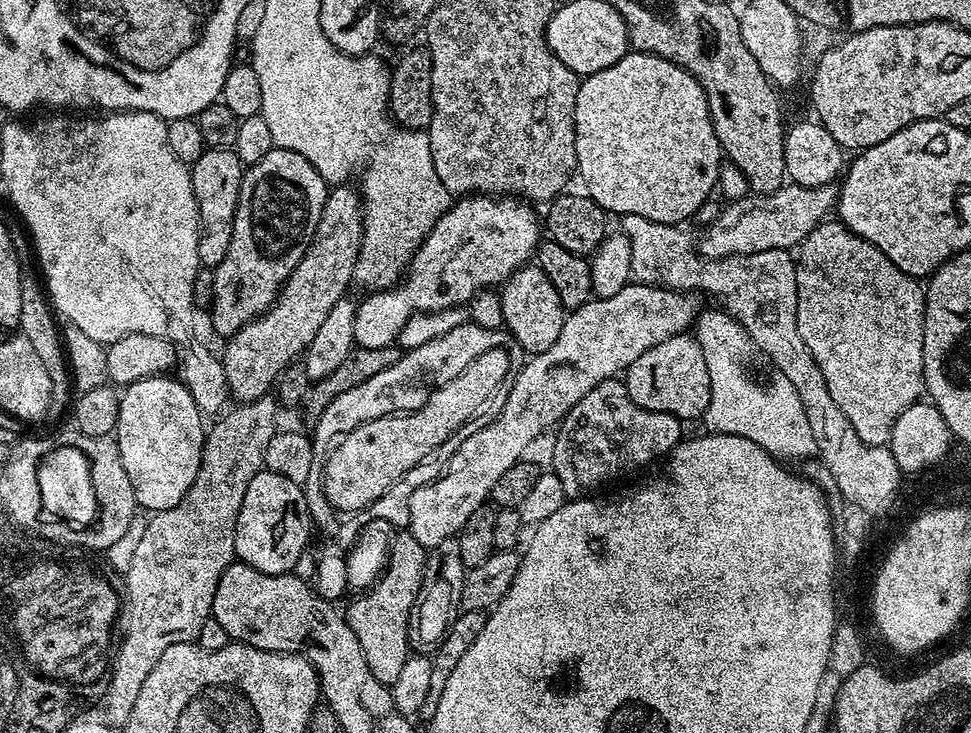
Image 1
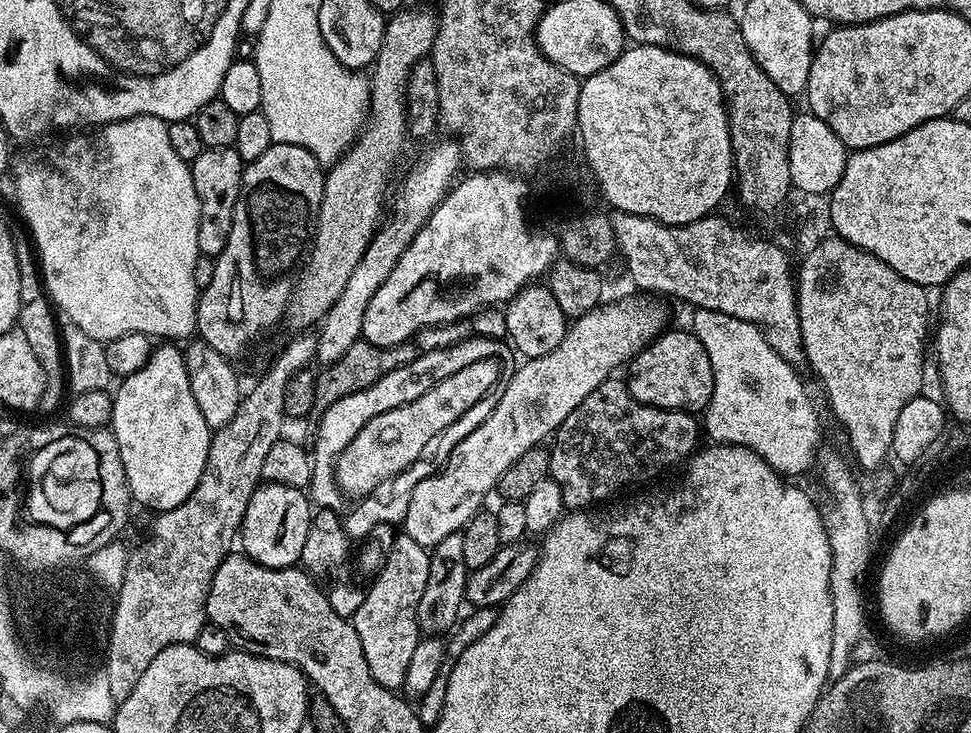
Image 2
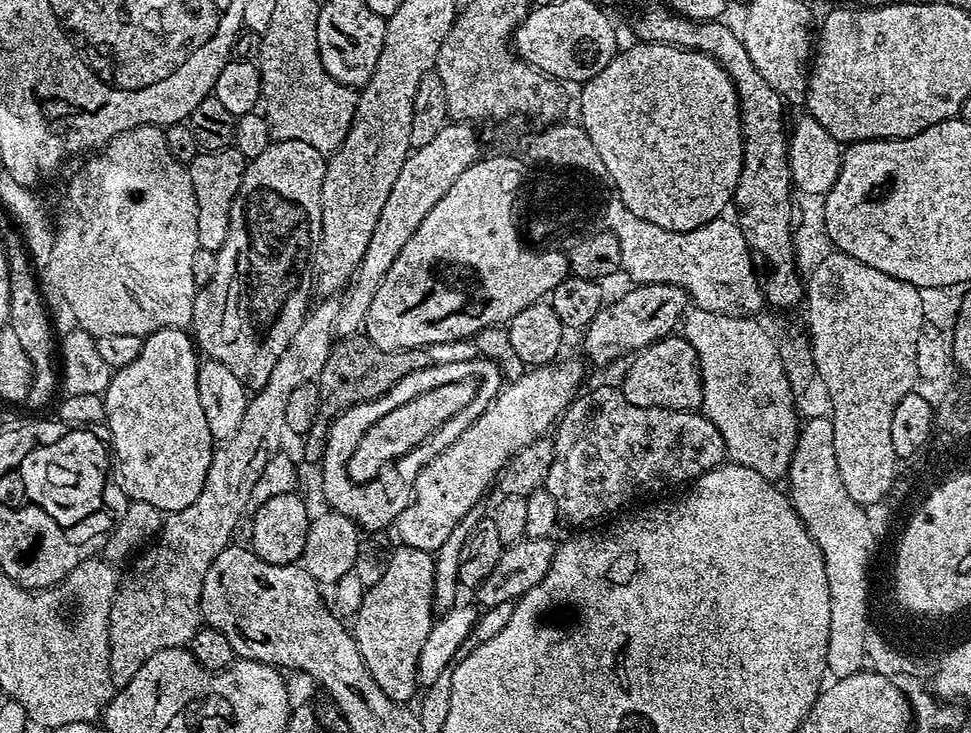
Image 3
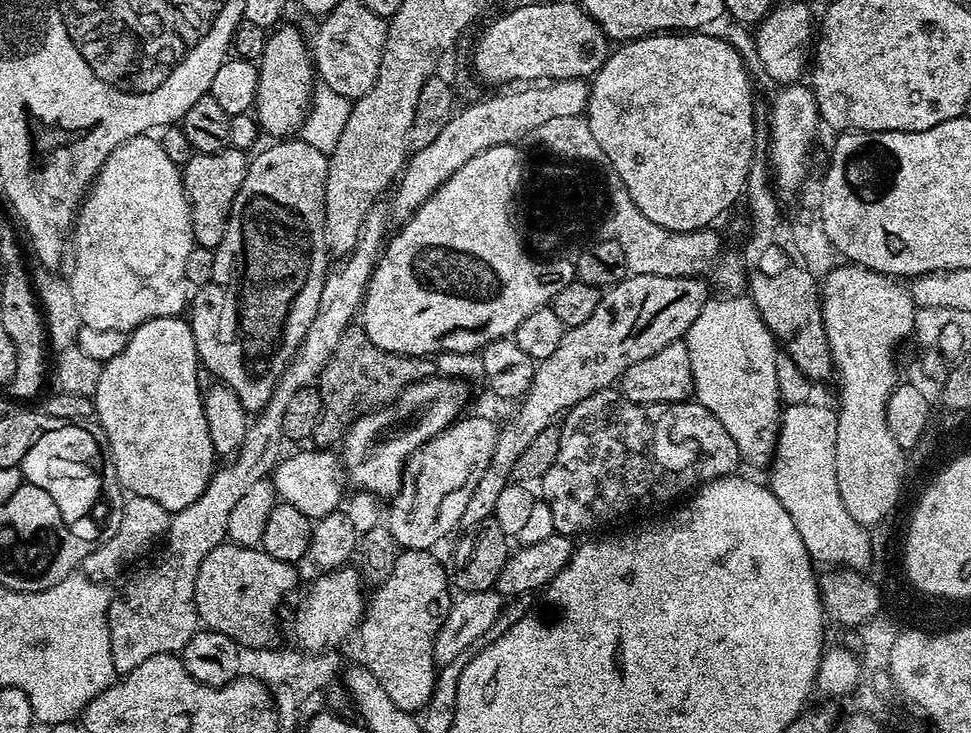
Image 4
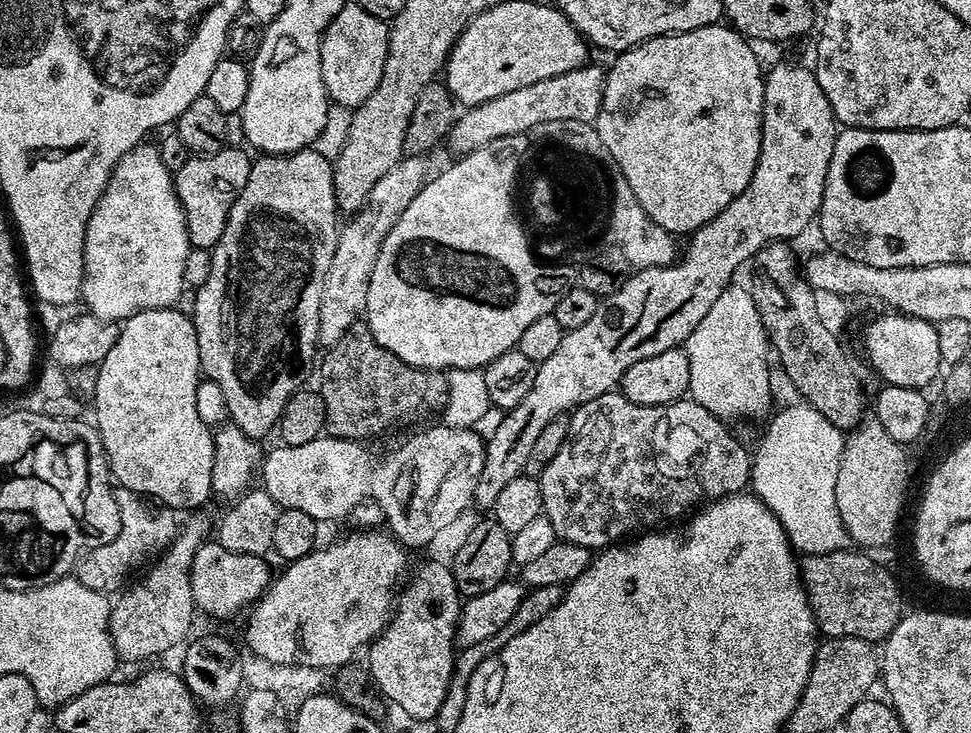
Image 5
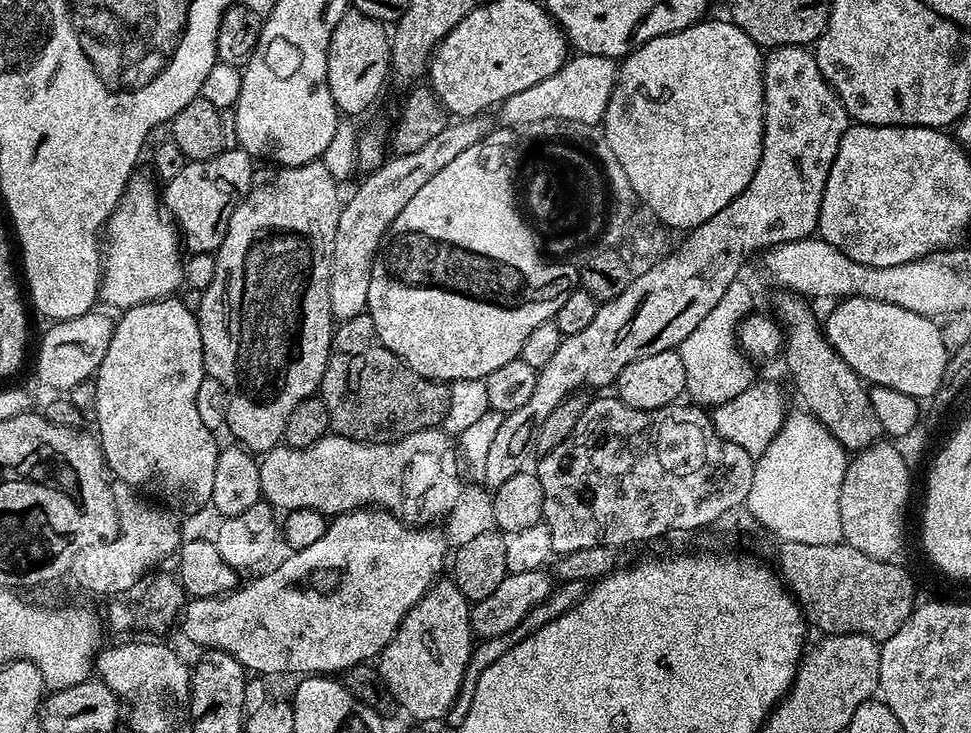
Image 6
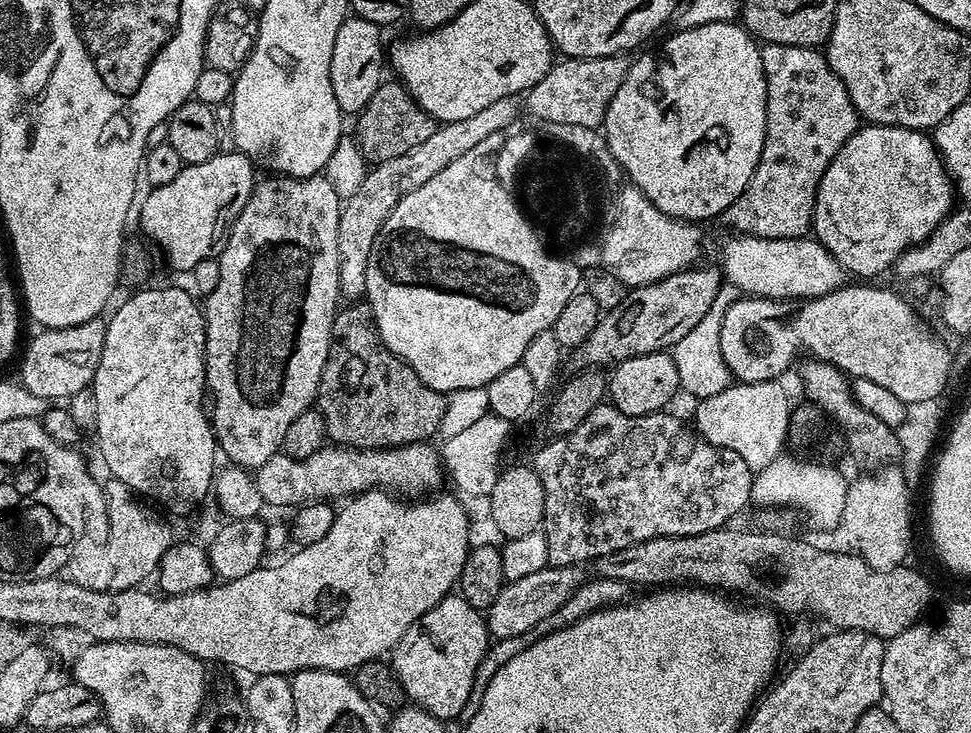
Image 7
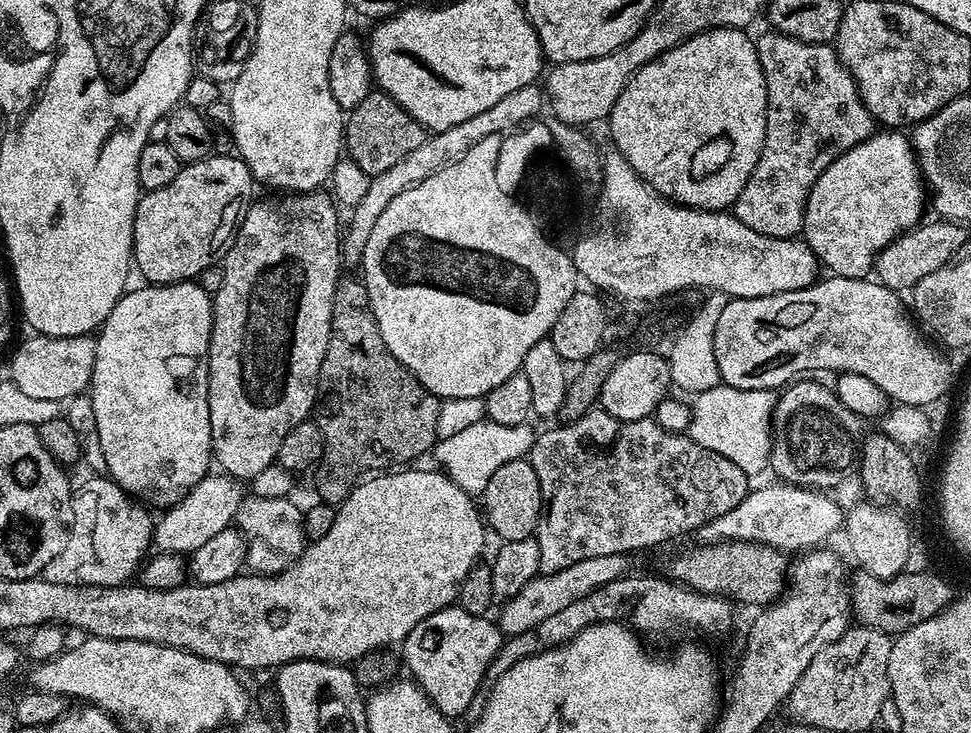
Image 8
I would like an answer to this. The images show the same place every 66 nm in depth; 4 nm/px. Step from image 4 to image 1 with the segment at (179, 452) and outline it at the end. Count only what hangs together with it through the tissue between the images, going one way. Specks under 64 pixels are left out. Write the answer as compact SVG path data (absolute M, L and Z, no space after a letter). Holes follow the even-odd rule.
M168 374L148 376L145 380L139 380L138 382L127 385L127 387L123 389L120 398L118 422L116 423L116 431L114 433L114 439L120 451L120 457L122 458L122 466L126 470L126 474L130 474L130 486L134 486L136 503L141 509L149 508L144 510L152 514L161 512L162 510L170 510L170 506L178 506L178 502L182 502L186 490L190 490L190 486L198 474L198 466L202 462L202 450L204 449L204 438L206 435L206 423L204 424L205 417L198 410L194 398L190 398L190 390L184 384L183 379L176 378L176 380L171 380L172 378L173 377Z

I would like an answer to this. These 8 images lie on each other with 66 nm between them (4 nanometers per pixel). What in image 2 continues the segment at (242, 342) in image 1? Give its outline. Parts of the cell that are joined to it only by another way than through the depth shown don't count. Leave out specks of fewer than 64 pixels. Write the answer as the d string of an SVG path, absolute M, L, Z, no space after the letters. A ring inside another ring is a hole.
M405 6L395 13L384 25L384 37L382 38L382 46L376 55L375 64L370 68L370 83L372 85L372 107L369 111L367 120L364 121L364 131L357 136L356 141L352 143L351 148L327 169L324 177L324 189L322 190L322 202L318 210L318 222L316 223L316 235L312 237L312 247L306 256L306 263L303 265L302 271L299 273L298 279L294 285L294 295L291 304L288 305L286 313L286 324L289 324L293 329L293 333L300 334L305 330L312 330L319 325L324 316L330 310L330 306L334 306L334 302L338 302L338 294L342 294L346 282L350 279L350 274L354 274L354 266L358 266L358 262L362 262L362 254L366 254L366 246L370 246L372 236L376 233L378 225L381 223L382 215L380 216L380 203L384 200L384 191L388 188L388 179L392 176L392 171L396 168L396 163L400 160L400 151L404 148L404 140L409 139L408 134L408 119L404 113L406 101L408 98L408 81L412 78L412 71L414 66L419 64L421 60L425 59L431 53L436 38L436 25L438 23L438 16L435 11L431 12L428 8L411 8Z

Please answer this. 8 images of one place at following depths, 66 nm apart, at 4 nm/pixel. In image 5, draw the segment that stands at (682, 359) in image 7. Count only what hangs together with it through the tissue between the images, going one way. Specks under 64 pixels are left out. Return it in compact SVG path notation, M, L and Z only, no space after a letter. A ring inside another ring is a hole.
M739 282L728 285L722 294L718 294L714 306L706 313L706 318L698 322L698 326L686 341L686 351L690 358L690 382L688 392L691 399L697 400L710 414L719 416L725 422L744 420L747 416L769 415L768 407L772 404L772 376L768 373L768 356L770 360L770 341L768 331L762 326L762 318L758 314L758 306L754 302L751 291Z

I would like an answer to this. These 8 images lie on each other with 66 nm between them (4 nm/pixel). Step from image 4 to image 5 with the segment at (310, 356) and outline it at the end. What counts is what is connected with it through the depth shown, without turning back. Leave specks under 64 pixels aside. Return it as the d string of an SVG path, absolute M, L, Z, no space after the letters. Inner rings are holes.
M405 155L378 182L366 198L366 202L351 217L348 225L339 229L334 258L330 258L330 270L326 270L326 282L322 286L322 310L318 322L319 343L325 349L334 347L338 338L350 330L366 313L366 294L370 294L370 274L374 274L374 262L378 262L378 250L386 242L386 234L394 230L402 210L414 202L429 179L429 161L423 156ZM188 528L185 532L183 529L164 549L159 559L143 573L145 576L136 585L133 583L119 597L120 601L112 604L112 616L108 619L108 629L112 635L116 655L121 661L148 660L151 656L160 656L163 652L170 651L175 644L183 645L189 639L192 612L197 611L192 597L190 574L194 554L201 543L202 537L194 529Z

